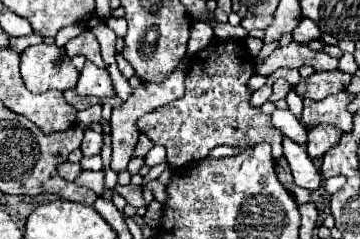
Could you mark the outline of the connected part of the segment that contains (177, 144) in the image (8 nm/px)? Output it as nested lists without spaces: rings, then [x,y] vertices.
[[[217,39],[191,55],[189,73],[185,73],[185,95],[155,113],[147,113],[137,121],[139,133],[147,135],[153,143],[161,143],[167,149],[169,165],[181,167],[191,159],[203,159],[217,145],[231,147],[253,147],[257,143],[269,143],[273,159],[283,155],[283,133],[273,127],[271,115],[261,113],[249,105],[251,89],[247,87],[255,73],[255,59],[245,47],[243,39]]]

